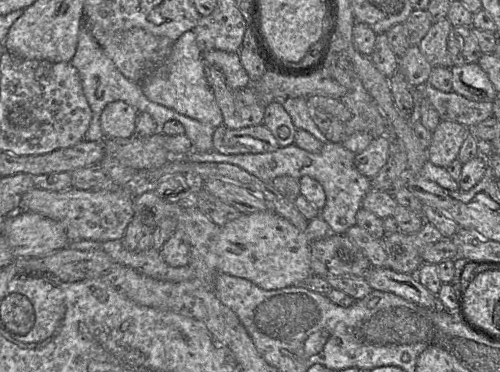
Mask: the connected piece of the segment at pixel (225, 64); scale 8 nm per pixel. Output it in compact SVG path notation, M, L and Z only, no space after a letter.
M210 50L203 53L207 65L218 67L224 74L226 85L239 90L250 85L247 72L242 66L239 52L226 52L222 50Z

